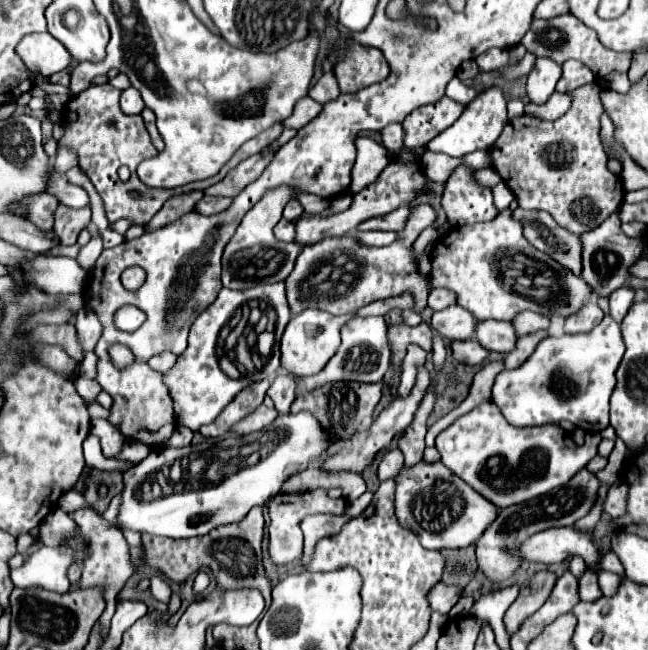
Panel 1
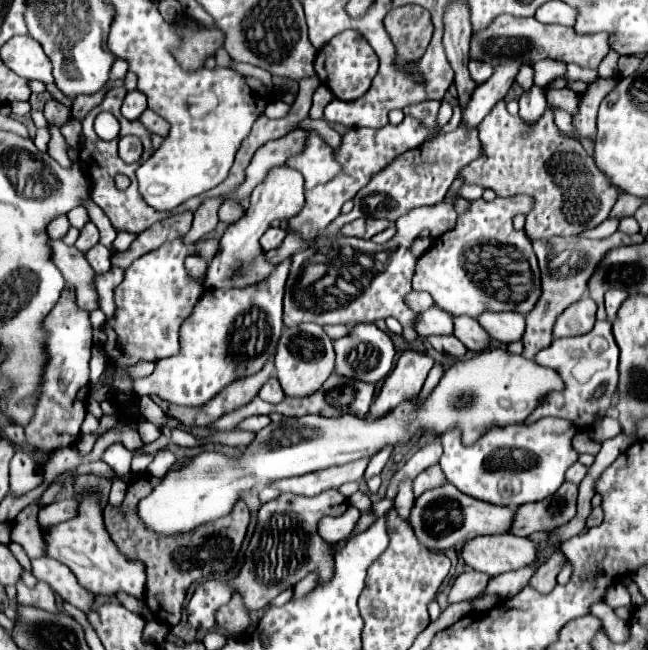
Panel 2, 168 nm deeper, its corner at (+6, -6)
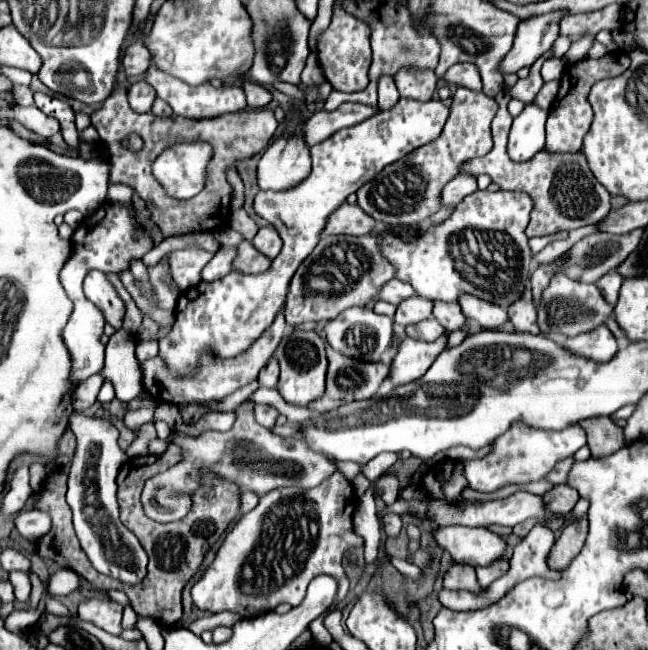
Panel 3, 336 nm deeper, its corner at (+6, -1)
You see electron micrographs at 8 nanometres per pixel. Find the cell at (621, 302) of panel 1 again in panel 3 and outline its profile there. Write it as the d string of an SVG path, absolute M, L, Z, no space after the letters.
M615 271L607 273L605 277L601 277L601 279L597 281L597 287L601 289L601 293L603 293L603 297L605 297L605 301L607 301L609 305L615 305L615 303L617 303L621 283L623 283L623 277L621 277L619 273L615 273Z

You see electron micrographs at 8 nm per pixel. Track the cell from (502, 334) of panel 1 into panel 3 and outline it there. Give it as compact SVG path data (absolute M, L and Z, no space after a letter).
M433 301L433 317L449 331L455 331L467 323L465 315L461 313L457 303L443 303L443 301Z

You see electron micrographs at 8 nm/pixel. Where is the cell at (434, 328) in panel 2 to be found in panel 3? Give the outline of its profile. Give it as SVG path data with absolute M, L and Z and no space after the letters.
M409 297L409 299L401 301L401 305L397 305L395 323L403 325L403 327L419 323L419 321L431 317L431 309L433 309L431 301L425 301L423 297Z

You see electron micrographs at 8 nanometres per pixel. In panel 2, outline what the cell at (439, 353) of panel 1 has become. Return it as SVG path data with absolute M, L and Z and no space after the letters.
M405 478L405 480L399 482L399 492L397 492L395 500L393 500L395 510L399 512L401 518L407 520L413 502L415 502L415 496L413 496L413 480L411 478Z

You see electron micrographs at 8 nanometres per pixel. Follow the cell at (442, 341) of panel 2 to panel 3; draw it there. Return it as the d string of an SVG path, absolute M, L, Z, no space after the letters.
M429 317L429 321L419 321L417 325L407 325L405 327L407 337L411 339L423 339L423 341L435 341L439 335L445 333L445 329L433 319Z

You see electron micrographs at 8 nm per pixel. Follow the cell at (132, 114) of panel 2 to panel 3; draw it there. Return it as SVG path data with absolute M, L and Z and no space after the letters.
M139 81L139 83L133 83L129 87L127 97L129 97L129 105L133 107L133 111L147 113L153 107L153 101L155 101L157 93L155 93L155 89L149 83Z

